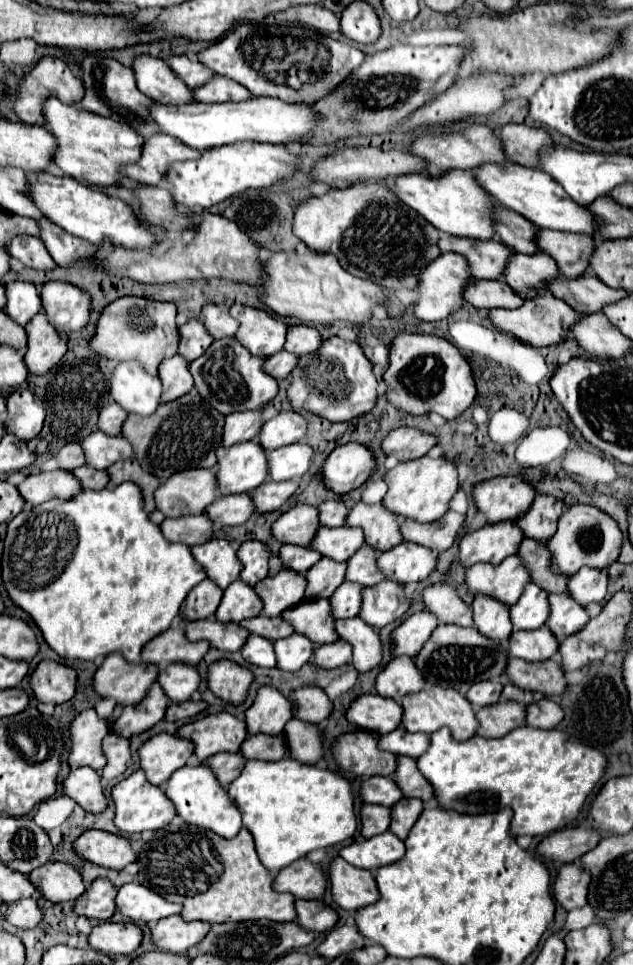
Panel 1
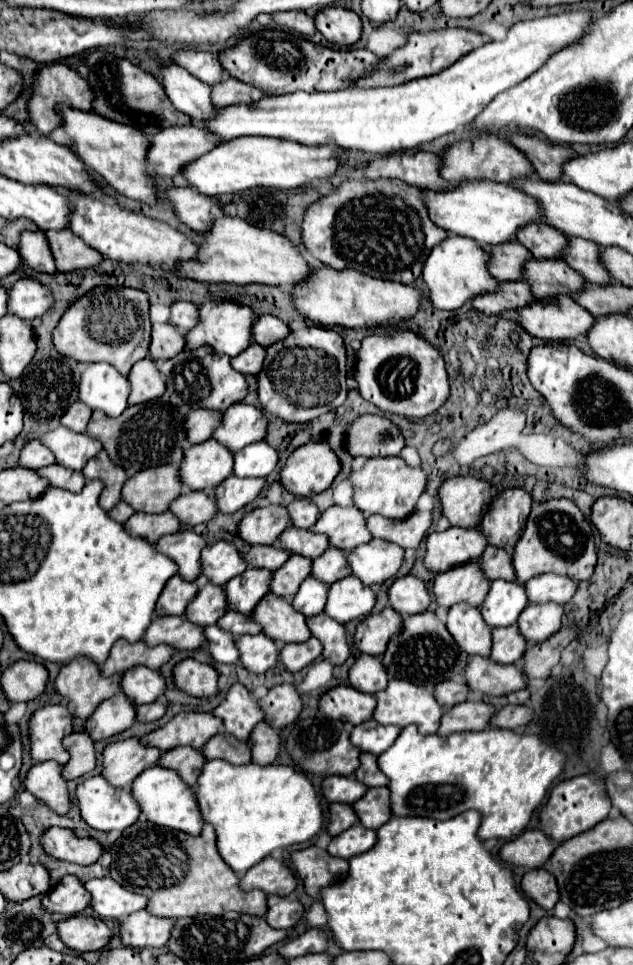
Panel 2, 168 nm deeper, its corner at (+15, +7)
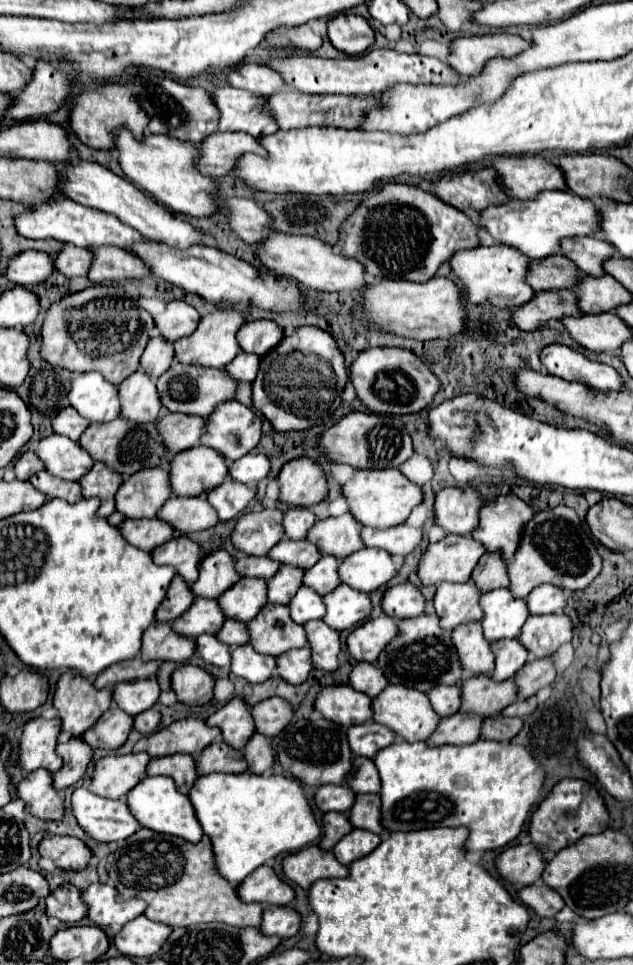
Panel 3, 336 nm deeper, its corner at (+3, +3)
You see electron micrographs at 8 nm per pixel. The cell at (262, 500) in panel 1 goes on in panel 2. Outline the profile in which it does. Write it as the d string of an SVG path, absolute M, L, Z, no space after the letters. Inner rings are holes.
M228 476L216 490L216 504L220 512L236 512L246 504L254 502L264 486L266 480Z

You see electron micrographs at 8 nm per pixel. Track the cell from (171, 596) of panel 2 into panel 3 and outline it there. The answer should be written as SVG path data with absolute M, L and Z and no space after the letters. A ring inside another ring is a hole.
M174 576L172 584L166 592L166 600L160 604L160 608L156 610L156 620L158 622L172 622L178 616L182 616L190 606L192 606L194 594L190 590L190 586L182 580L182 576Z

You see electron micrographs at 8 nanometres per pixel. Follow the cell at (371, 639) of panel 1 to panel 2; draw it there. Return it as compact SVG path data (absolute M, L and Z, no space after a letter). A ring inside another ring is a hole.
M324 612L318 616L306 618L306 624L308 624L312 636L316 636L324 646L322 656L336 666L344 664L346 658L350 656L350 646L346 640L346 628L340 626L330 616L326 616Z

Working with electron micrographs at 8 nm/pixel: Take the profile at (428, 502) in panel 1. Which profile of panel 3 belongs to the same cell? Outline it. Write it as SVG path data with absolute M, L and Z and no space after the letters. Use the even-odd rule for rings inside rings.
M396 468L356 470L354 476L346 484L342 484L342 496L346 498L352 516L356 516L356 520L362 526L380 528L380 530L402 524L412 512L412 508L422 502L422 490L416 484L412 484L408 478L404 478L402 472Z

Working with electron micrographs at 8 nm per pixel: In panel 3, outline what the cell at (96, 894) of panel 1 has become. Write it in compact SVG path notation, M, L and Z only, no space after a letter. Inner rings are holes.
M62 884L62 886L58 886L58 888L56 888L54 892L50 892L48 898L46 898L46 916L58 918L60 922L78 922L78 920L82 920L82 918L86 916L86 904L84 904L84 900L82 900L82 892L80 892L76 886L72 886L72 884Z

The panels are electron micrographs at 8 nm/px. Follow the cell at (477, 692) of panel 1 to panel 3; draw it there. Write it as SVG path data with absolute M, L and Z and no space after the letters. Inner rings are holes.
M441 685L428 692L428 700L438 716L452 716L461 707L461 689L456 685Z

